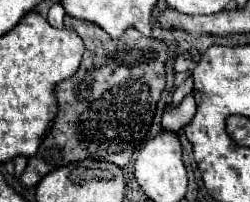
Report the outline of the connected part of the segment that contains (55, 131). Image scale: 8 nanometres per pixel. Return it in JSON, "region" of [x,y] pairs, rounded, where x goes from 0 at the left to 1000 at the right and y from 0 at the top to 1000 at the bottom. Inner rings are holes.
{"region":[[[260,79],[260,139],[300,149],[332,208],[340,208],[340,267],[324,297],[324,327],[308,337],[292,386],[268,386],[220,426],[220,485],[228,485],[228,574],[172,683],[156,743],[140,772],[116,782],[108,832],[76,871],[84,911],[100,921],[148,921],[148,901],[204,842],[236,832],[268,802],[316,802],[316,792],[420,792],[468,822],[508,822],[532,782],[532,752],[556,713],[572,713],[620,574],[628,495],[660,436],[660,297],[668,297],[668,228],[620,188],[572,178],[548,139],[508,139],[476,198],[428,178],[412,139],[388,119],[348,119],[340,99],[300,99],[284,79]]]}

